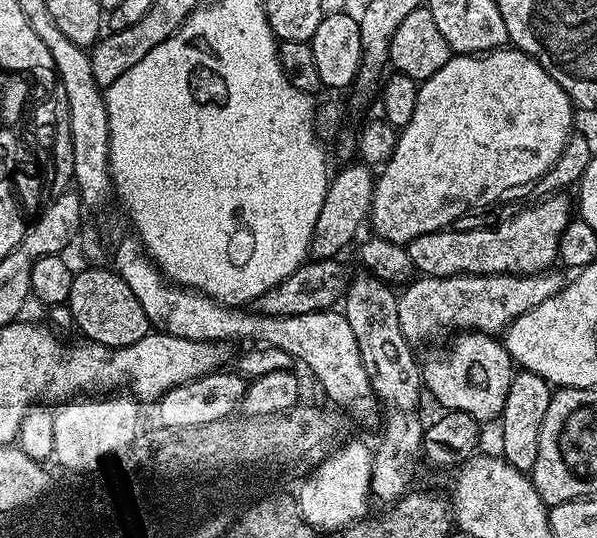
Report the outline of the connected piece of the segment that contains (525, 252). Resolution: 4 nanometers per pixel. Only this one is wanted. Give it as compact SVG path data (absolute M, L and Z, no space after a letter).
M564 194L542 198L510 219L494 227L477 227L474 231L446 229L423 233L407 245L414 272L431 277L456 275L537 275L558 262L559 237L571 218L571 203Z

